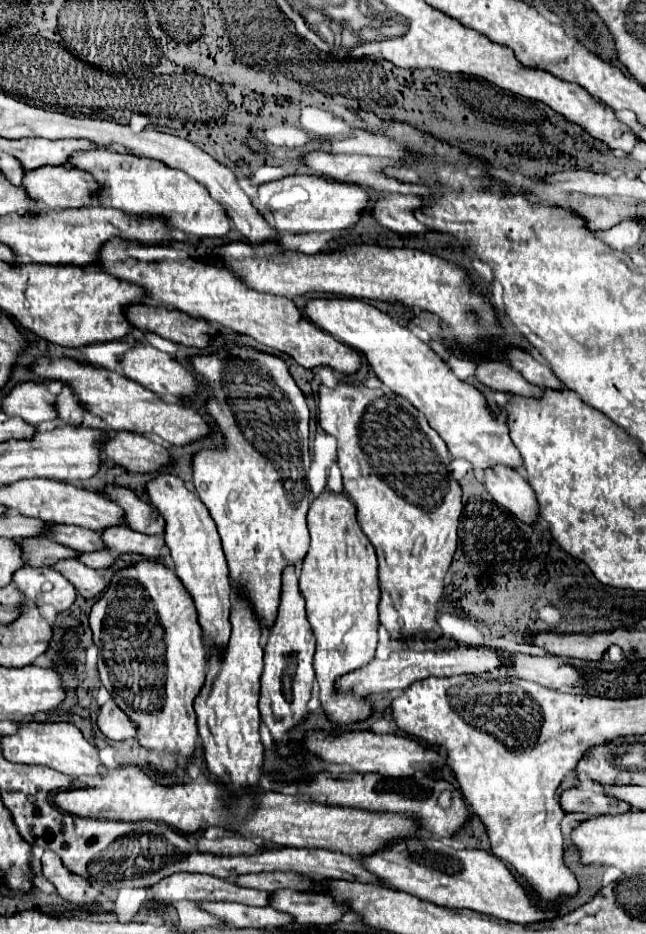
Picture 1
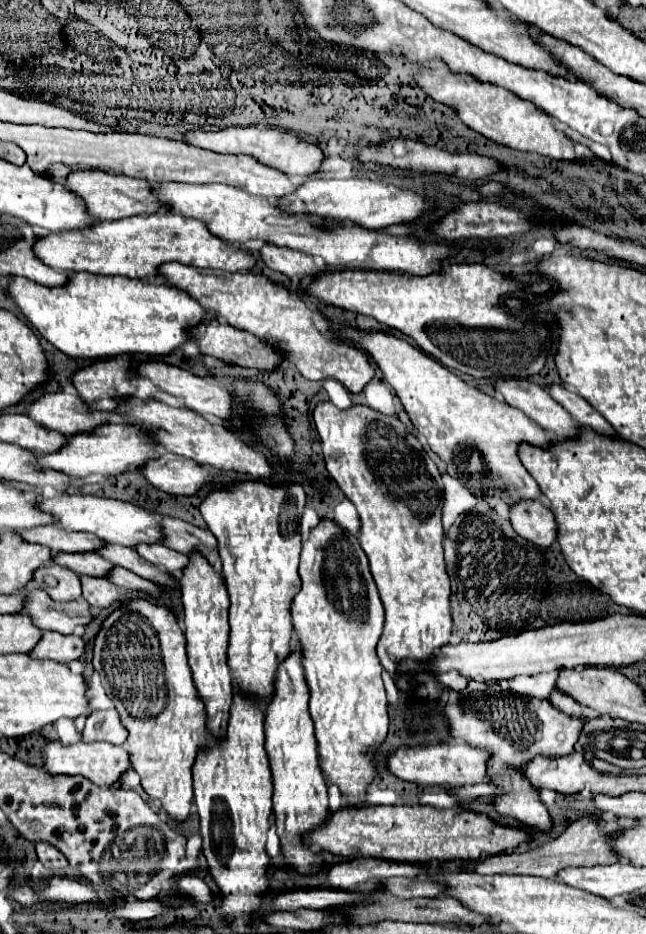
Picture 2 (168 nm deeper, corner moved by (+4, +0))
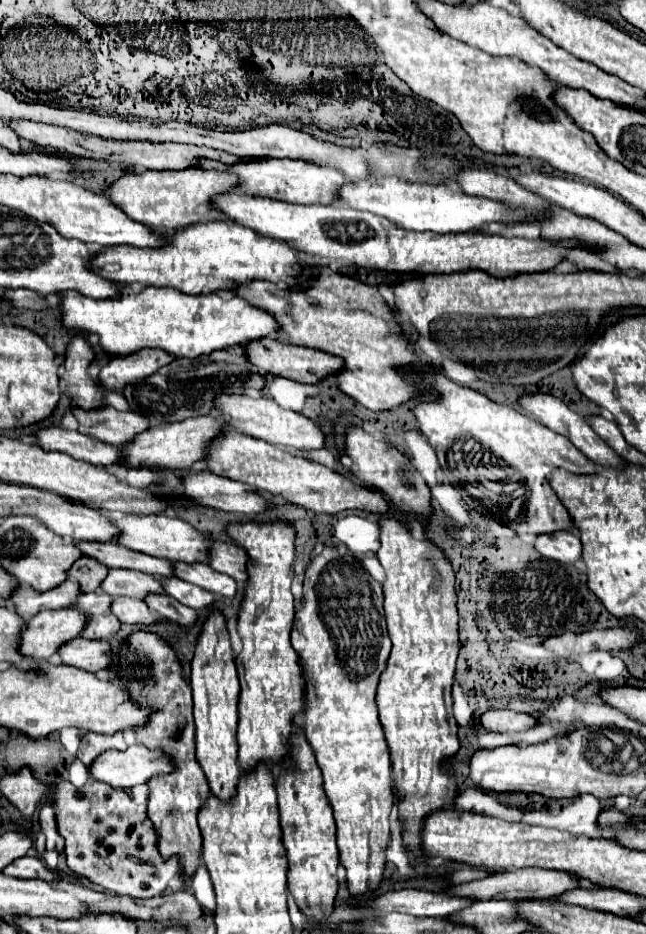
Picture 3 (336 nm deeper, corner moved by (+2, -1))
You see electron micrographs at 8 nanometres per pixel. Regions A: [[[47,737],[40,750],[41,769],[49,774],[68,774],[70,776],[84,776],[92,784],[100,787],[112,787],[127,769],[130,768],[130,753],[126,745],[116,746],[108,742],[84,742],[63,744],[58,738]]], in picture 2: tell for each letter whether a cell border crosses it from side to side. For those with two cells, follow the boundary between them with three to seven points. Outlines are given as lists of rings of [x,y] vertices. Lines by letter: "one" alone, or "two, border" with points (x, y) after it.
A: one

